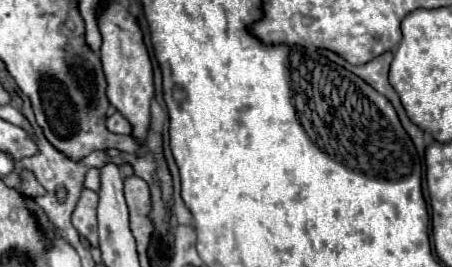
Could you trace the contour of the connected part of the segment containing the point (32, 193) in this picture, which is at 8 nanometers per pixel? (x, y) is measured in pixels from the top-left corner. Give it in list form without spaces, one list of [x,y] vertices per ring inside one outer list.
[[[30,173],[30,177],[28,176],[27,179],[22,177],[22,184],[20,191],[27,197],[35,198],[35,196],[38,197],[45,194],[45,190],[42,189],[42,186],[36,181],[33,173]]]

